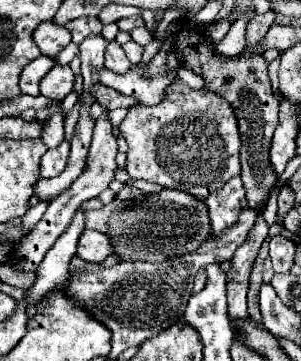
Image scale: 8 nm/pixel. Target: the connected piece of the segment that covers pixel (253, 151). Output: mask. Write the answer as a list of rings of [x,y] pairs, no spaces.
[[[196,28],[184,30],[178,34],[174,50],[182,58],[182,62],[200,74],[206,82],[206,88],[222,94],[234,108],[238,126],[240,126],[240,164],[242,164],[242,182],[246,188],[246,200],[248,208],[262,208],[268,200],[270,188],[274,188],[278,176],[274,176],[274,168],[270,168],[270,140],[274,134],[274,128],[278,126],[278,104],[280,100],[274,96],[270,88],[268,78],[268,64],[260,54],[250,54],[246,48],[246,54],[228,58],[214,50],[214,46],[204,38],[204,34]]]

